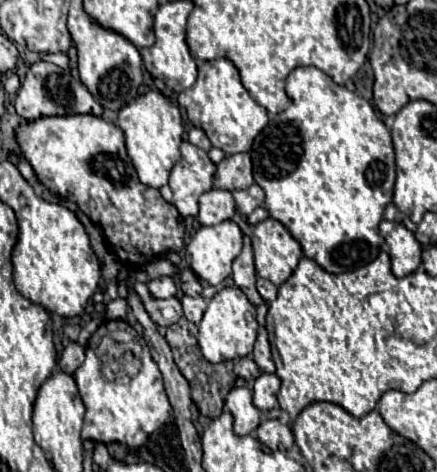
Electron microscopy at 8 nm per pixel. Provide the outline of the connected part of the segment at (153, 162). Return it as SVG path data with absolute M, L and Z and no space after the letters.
M148 92L138 96L128 108L122 108L118 114L118 126L126 138L128 156L136 168L138 180L144 186L160 190L170 176L172 166L180 160L180 142L182 142L182 116L176 104L160 92Z

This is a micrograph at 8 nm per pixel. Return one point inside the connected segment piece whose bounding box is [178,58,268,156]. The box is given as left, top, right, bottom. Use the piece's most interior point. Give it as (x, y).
(218, 103)

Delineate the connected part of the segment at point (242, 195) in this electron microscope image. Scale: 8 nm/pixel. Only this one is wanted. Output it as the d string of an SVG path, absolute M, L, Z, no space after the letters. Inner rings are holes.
M252 184L246 190L234 190L232 196L236 200L238 212L244 214L244 216L248 216L254 208L258 208L258 206L264 204L264 190L258 184Z

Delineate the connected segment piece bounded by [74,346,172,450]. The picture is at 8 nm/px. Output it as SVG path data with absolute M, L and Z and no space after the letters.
M146 346L140 360L140 370L136 376L132 376L126 382L114 382L108 380L100 370L100 360L94 360L94 356L88 356L85 349L85 360L78 372L74 374L80 398L86 406L84 414L84 428L82 438L84 440L96 440L96 442L124 442L130 448L140 448L148 440L148 436L160 428L172 414L172 406L168 402L168 396L164 392L162 374L158 372L158 366L150 358Z

